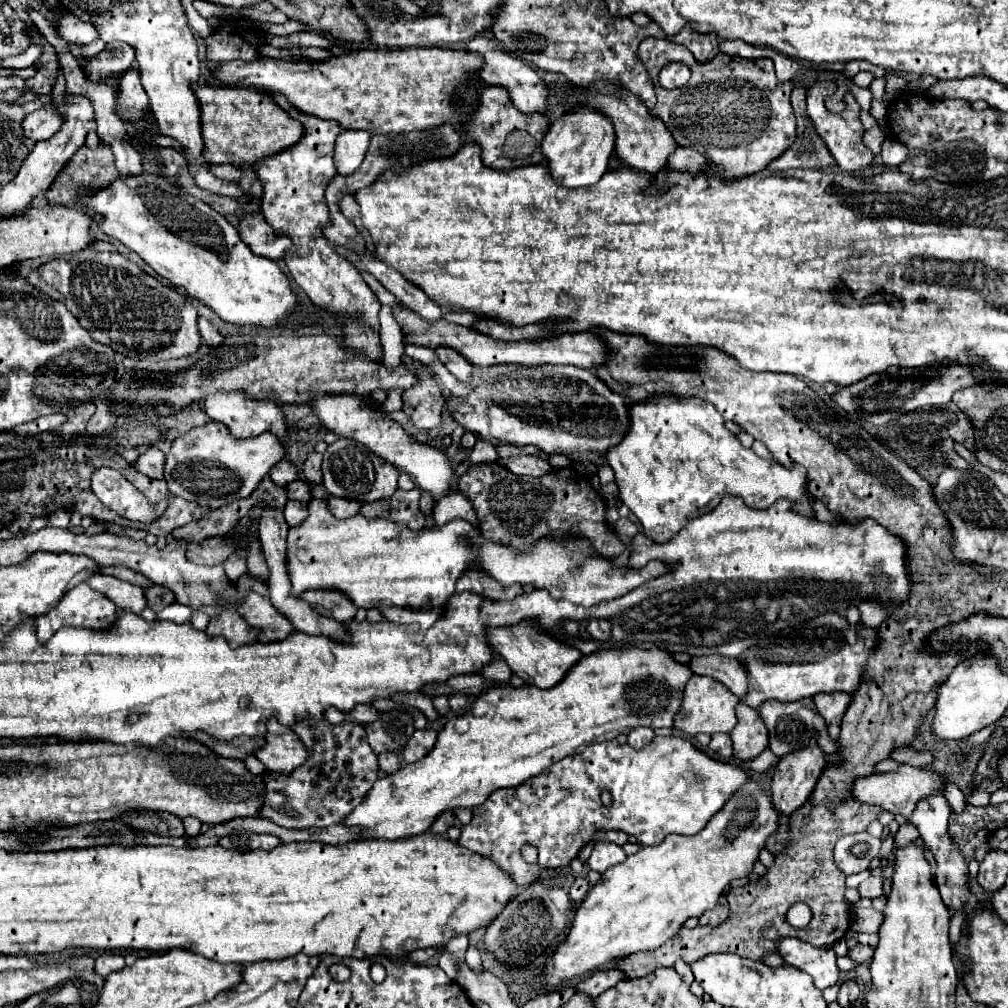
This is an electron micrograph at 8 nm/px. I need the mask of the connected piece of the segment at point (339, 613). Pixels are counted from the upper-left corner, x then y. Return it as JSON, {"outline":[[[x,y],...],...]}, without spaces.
{"outline":[[[331,588],[305,590],[301,594],[301,598],[311,602],[315,608],[329,610],[329,618],[333,618],[337,622],[351,620],[355,616],[355,612],[357,612],[357,606],[341,590],[331,590]]]}

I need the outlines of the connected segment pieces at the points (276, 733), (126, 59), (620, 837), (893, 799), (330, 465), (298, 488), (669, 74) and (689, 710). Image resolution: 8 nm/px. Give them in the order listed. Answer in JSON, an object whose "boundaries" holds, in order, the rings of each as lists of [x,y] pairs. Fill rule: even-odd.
{"boundaries":[[[[269,718],[267,722],[265,740],[265,748],[257,750],[255,756],[273,774],[291,774],[309,758],[309,750],[303,746],[301,738],[289,726],[279,724],[275,718]]],[[[109,42],[103,52],[83,62],[83,70],[95,82],[107,82],[109,74],[125,72],[135,64],[135,50],[125,42]]],[[[613,830],[613,832],[599,832],[595,836],[595,842],[599,842],[599,840],[609,840],[609,842],[615,842],[615,844],[623,846],[627,842],[627,834],[625,832],[617,832],[617,830]]],[[[901,764],[895,772],[875,772],[869,778],[857,780],[853,786],[853,796],[857,796],[857,800],[861,800],[861,802],[881,806],[883,810],[889,810],[893,814],[901,814],[909,820],[917,800],[925,798],[925,794],[941,792],[943,782],[945,782],[945,776],[935,772],[933,768],[913,768],[913,766]]],[[[335,440],[329,444],[325,458],[323,458],[323,486],[329,494],[351,498],[359,502],[375,502],[393,496],[397,490],[397,478],[399,470],[381,460],[379,456],[373,456],[363,444],[357,444],[355,440]]],[[[297,478],[297,480],[289,482],[285,488],[287,488],[287,498],[289,500],[303,500],[303,502],[311,500],[311,486],[303,478]]],[[[669,62],[667,66],[663,66],[659,74],[659,84],[663,88],[677,88],[677,86],[683,86],[689,80],[689,76],[691,76],[691,70],[685,64]],[[681,70],[683,70],[683,76],[681,76]]],[[[693,676],[689,684],[685,686],[685,696],[683,696],[683,706],[681,712],[675,716],[675,728],[685,732],[685,734],[717,734],[717,732],[731,732],[737,724],[735,716],[735,706],[741,700],[729,692],[721,682],[711,680],[709,676]]]]}

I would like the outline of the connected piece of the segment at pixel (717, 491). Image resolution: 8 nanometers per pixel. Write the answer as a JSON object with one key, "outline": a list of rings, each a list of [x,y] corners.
{"outline":[[[657,394],[647,398],[645,402],[633,402],[629,406],[631,426],[621,444],[609,448],[605,454],[609,466],[615,472],[615,482],[619,486],[619,494],[625,506],[637,516],[643,526],[643,534],[653,538],[655,542],[667,542],[673,538],[689,518],[697,518],[709,512],[723,494],[743,496],[745,504],[755,508],[769,508],[775,500],[787,498],[795,502],[795,510],[807,516],[815,516],[811,502],[805,498],[805,468],[785,468],[767,458],[759,458],[753,450],[745,450],[737,436],[733,436],[725,424],[723,416],[715,410],[713,404],[701,398],[679,398],[673,394]]]}

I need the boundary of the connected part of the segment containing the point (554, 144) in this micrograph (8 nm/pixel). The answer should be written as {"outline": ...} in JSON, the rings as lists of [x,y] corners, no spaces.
{"outline":[[[575,106],[573,110],[559,116],[555,124],[549,126],[549,132],[541,142],[541,150],[549,160],[547,166],[551,170],[551,176],[557,180],[557,184],[563,184],[567,188],[583,188],[597,184],[607,170],[613,148],[615,148],[615,130],[611,118],[585,106],[579,108]]]}

